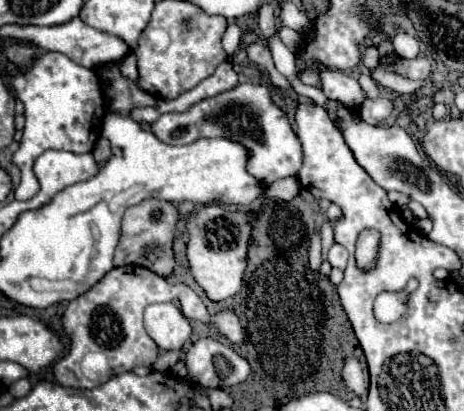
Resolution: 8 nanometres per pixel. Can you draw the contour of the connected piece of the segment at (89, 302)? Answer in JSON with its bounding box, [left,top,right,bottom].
[53,266,245,388]

